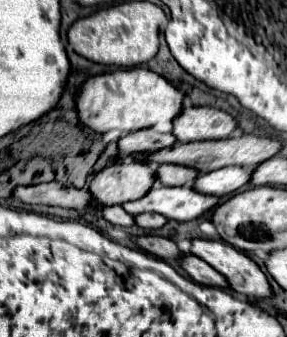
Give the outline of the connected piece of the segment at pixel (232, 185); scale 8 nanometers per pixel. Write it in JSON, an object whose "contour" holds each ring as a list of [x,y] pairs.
{"contour":[[[222,167],[210,173],[202,173],[194,185],[198,185],[198,191],[206,191],[208,195],[228,195],[250,183],[252,173],[254,169],[248,167]]]}

